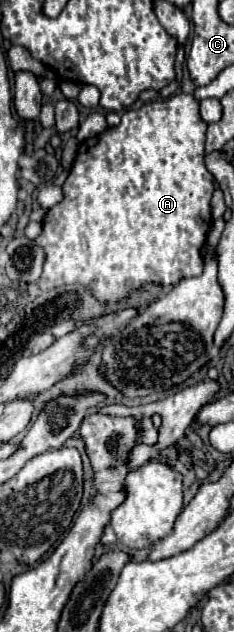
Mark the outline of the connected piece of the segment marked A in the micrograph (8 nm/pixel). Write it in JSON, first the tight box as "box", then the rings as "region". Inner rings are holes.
{"box":[35,94,215,302],"region":[[[175,94],[167,100],[155,100],[143,104],[139,110],[127,110],[123,114],[123,120],[119,126],[105,130],[93,140],[85,140],[79,144],[77,158],[73,162],[73,168],[63,184],[63,200],[55,204],[53,208],[47,210],[43,222],[41,222],[41,234],[35,238],[35,244],[39,244],[45,250],[45,264],[43,264],[43,274],[37,282],[41,290],[51,290],[63,284],[87,284],[95,298],[103,302],[117,302],[123,296],[127,296],[131,290],[139,288],[145,282],[153,284],[177,284],[181,278],[187,276],[199,276],[203,272],[203,258],[201,258],[201,246],[205,242],[207,230],[211,226],[211,196],[215,190],[215,178],[207,172],[205,162],[203,162],[203,142],[205,142],[205,130],[207,124],[199,118],[199,102],[189,96],[189,94]]]}

